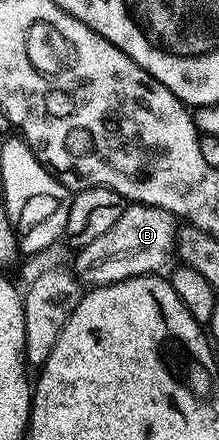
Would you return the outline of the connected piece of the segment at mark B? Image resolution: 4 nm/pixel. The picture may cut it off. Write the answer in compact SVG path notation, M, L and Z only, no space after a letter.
M130 203L123 210L119 222L115 222L115 226L111 226L111 230L107 230L107 234L95 238L95 242L91 242L86 248L80 249L74 255L77 257L73 260L71 272L82 285L88 286L90 289L102 288L108 284L130 280L132 276L148 276L156 273L164 266L165 259L169 255L172 257L174 252L175 217L172 213L163 208L156 208L155 206Z

